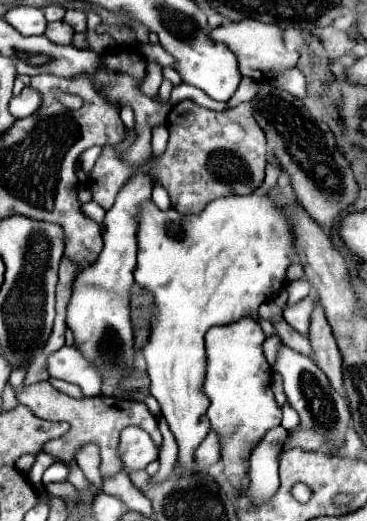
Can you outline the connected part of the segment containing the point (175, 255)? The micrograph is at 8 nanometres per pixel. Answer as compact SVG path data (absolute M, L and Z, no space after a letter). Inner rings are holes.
M253 192L249 196L227 196L227 198L217 198L213 202L207 204L207 208L197 214L197 216L185 216L179 214L175 208L169 210L159 210L151 200L147 200L145 204L139 206L139 218L137 218L137 266L133 270L135 282L139 286L143 286L145 290L153 292L155 296L155 310L157 310L157 320L153 322L153 332L149 336L149 342L143 348L143 356L147 362L147 374L151 378L151 394L157 398L157 402L161 404L161 412L165 416L165 420L169 422L171 432L177 438L179 444L179 458L177 464L181 468L191 470L193 468L193 452L195 448L201 444L203 436L209 432L209 420L205 416L207 412L207 398L201 392L201 384L205 380L205 346L203 346L203 336L211 326L223 326L223 324L233 324L237 320L241 320L243 316L247 316L251 310L257 310L263 302L269 300L271 294L277 294L283 288L285 282L285 270L291 264L289 260L289 252L293 250L293 234L291 234L291 226L285 218L285 214L277 208L277 204L273 202L273 196L261 196L259 192Z

